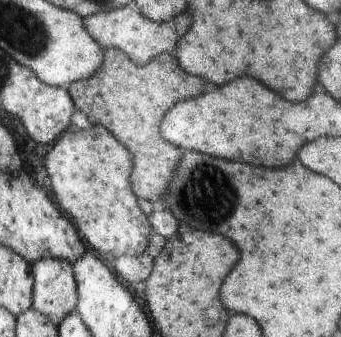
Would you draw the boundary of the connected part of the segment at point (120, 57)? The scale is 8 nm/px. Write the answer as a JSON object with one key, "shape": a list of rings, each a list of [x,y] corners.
{"shape":[[[115,47],[104,50],[103,66],[91,80],[74,82],[67,88],[79,110],[85,110],[91,122],[103,124],[121,144],[133,154],[131,188],[137,198],[151,200],[155,204],[167,194],[169,182],[181,162],[181,148],[163,140],[159,126],[166,112],[178,102],[197,98],[203,94],[203,80],[189,76],[180,68],[172,53],[163,53],[145,66],[136,65],[130,56]]]}

